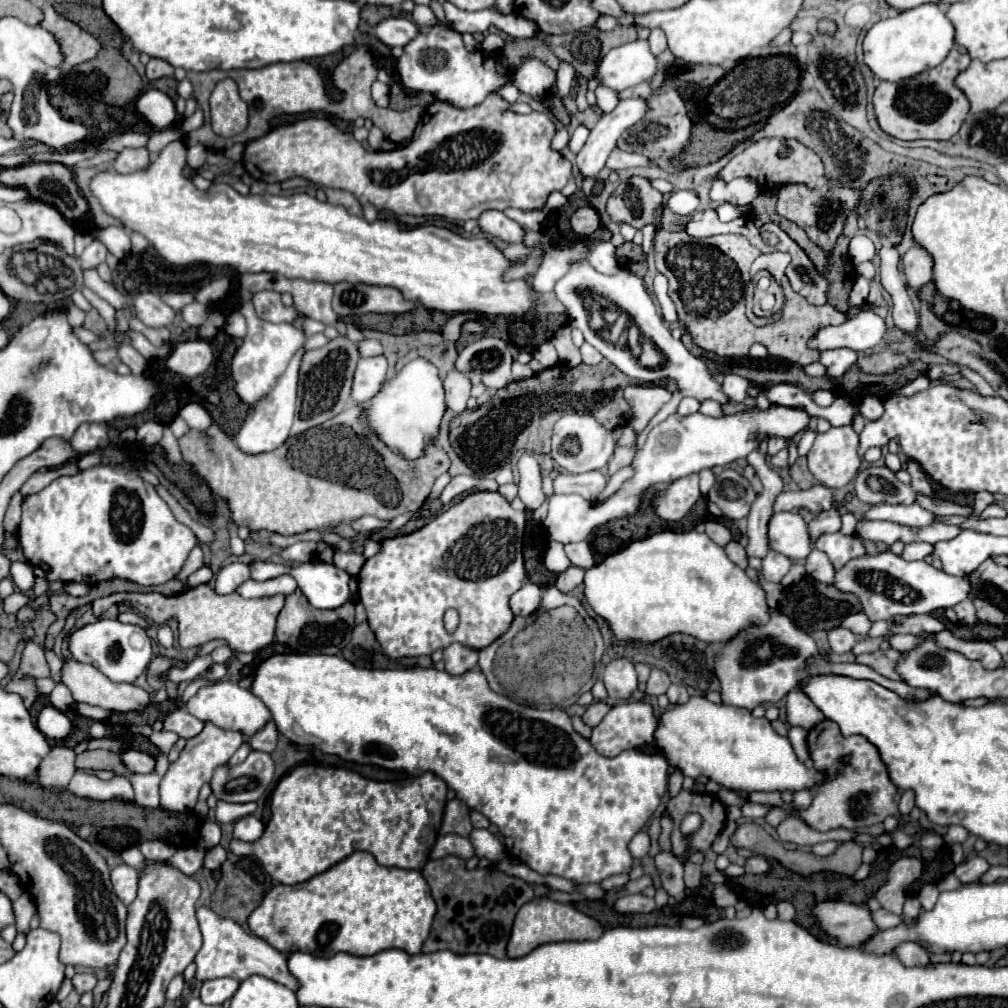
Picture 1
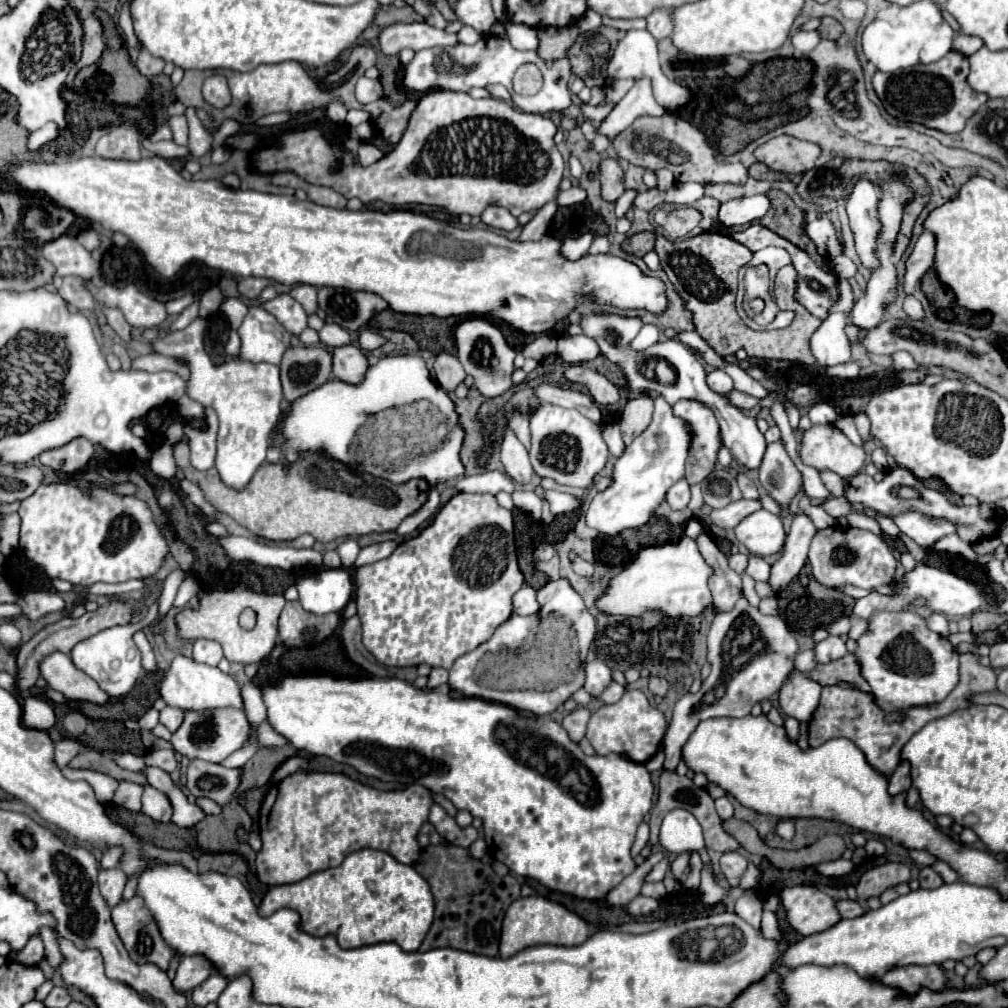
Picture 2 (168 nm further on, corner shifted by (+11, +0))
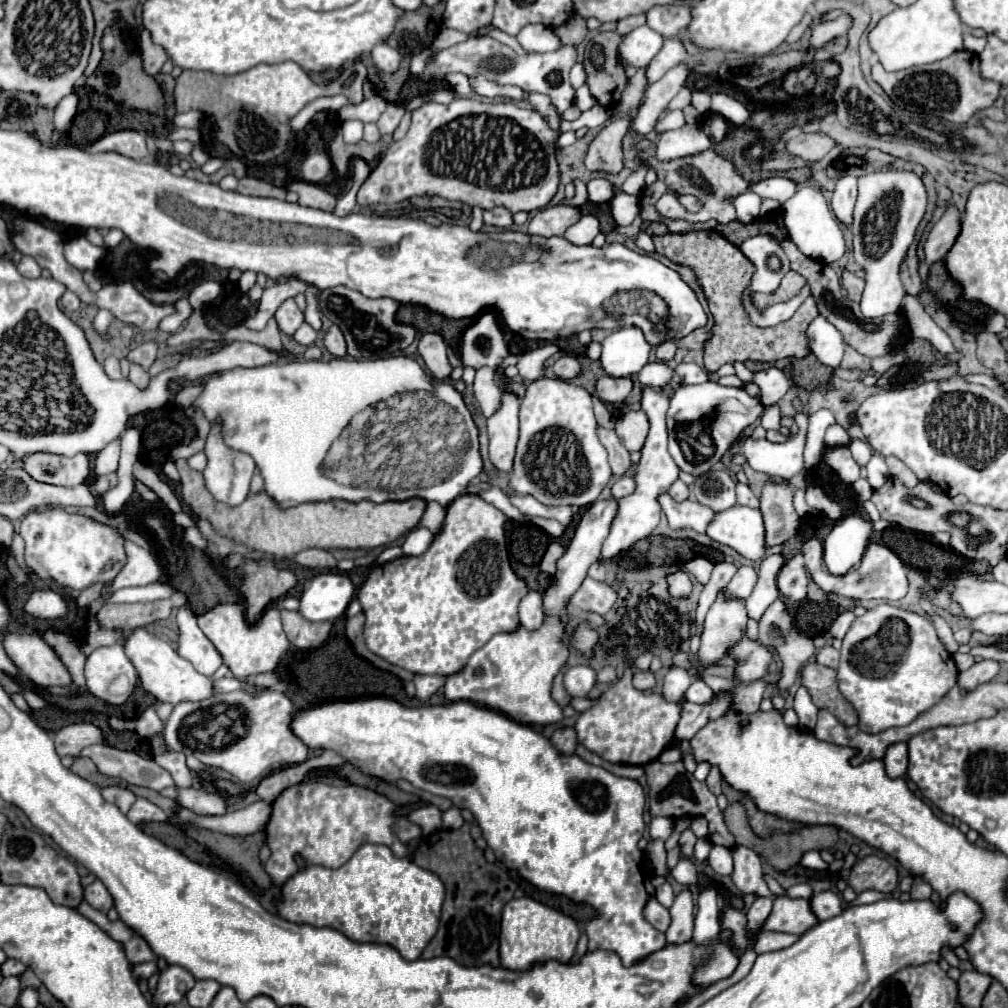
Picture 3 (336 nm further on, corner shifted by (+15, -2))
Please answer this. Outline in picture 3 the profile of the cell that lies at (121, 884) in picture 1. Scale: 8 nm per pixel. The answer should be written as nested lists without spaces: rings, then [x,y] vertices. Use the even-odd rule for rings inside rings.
[[[95,880],[93,884],[89,884],[89,886],[83,890],[83,898],[85,898],[95,910],[105,912],[105,914],[107,914],[107,910],[113,906],[113,898],[111,898],[111,894],[107,892],[107,888],[103,886],[101,880]]]

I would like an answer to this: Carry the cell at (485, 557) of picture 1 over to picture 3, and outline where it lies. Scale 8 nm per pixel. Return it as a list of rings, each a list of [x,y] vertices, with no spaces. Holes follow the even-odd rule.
[[[465,494],[447,508],[443,530],[435,536],[433,544],[423,556],[401,556],[393,562],[373,568],[369,578],[357,592],[357,598],[367,616],[367,648],[373,654],[385,658],[387,662],[405,668],[413,674],[451,676],[461,672],[469,656],[481,646],[485,646],[495,634],[515,632],[519,628],[517,606],[521,598],[529,592],[529,588],[511,570],[503,526],[503,512],[499,512],[495,506],[487,504],[475,494]]]

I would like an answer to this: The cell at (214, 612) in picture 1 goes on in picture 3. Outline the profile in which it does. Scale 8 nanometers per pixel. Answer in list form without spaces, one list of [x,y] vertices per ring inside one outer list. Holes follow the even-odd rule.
[[[219,604],[207,614],[199,616],[197,620],[199,628],[205,632],[205,636],[215,644],[217,652],[223,658],[223,664],[233,672],[237,680],[247,680],[251,676],[263,674],[263,672],[273,672],[279,662],[291,652],[291,644],[281,628],[281,616],[275,606],[267,608],[259,620],[257,628],[249,628],[243,612],[237,604]]]

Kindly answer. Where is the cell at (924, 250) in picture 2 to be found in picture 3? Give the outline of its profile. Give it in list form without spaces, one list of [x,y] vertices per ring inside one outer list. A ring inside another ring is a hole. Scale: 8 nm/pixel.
[[[947,204],[941,220],[931,228],[927,236],[927,242],[925,242],[927,262],[933,264],[945,258],[945,254],[953,248],[959,232],[961,232],[961,212],[953,204]]]

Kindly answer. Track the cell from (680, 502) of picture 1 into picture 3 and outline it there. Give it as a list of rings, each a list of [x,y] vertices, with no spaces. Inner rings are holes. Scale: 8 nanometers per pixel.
[[[675,480],[675,482],[671,484],[671,488],[669,488],[669,496],[671,496],[673,500],[677,500],[677,502],[687,500],[687,496],[689,496],[689,488],[687,488],[687,484],[681,482],[681,480]]]

